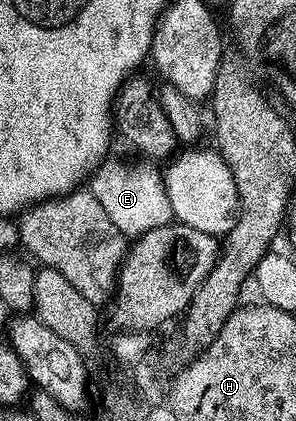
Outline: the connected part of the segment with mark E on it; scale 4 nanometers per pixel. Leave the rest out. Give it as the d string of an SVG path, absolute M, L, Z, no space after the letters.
M102 162L96 168L97 176L95 171L91 190L99 205L103 205L107 217L111 217L114 228L120 234L122 231L125 235L131 235L130 237L138 237L156 227L169 225L174 216L162 180L151 179L143 173L135 175L131 171L120 171L109 162Z

